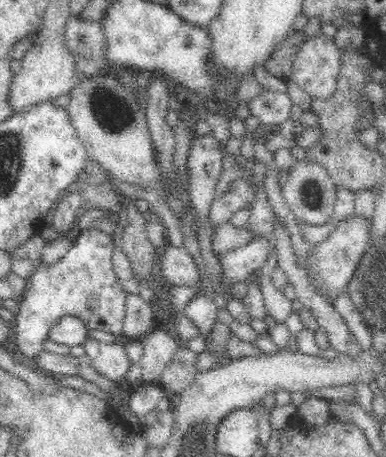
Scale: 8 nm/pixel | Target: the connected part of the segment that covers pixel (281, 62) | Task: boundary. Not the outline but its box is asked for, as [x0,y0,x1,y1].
[264,31,307,79]

